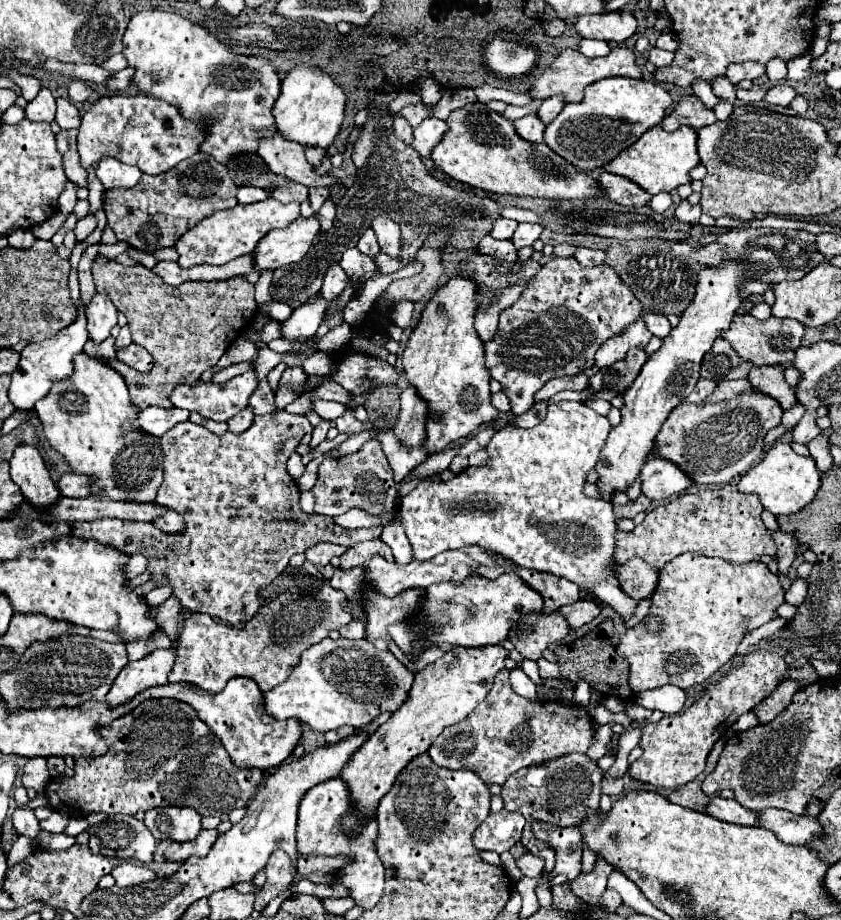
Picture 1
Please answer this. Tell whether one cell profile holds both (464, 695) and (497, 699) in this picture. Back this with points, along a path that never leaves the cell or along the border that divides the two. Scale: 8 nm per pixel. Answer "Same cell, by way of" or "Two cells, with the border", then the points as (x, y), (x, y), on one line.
Two cells, with the border (428, 752), (431, 743), (447, 727), (459, 724), (481, 701), (484, 701), (487, 693), (490, 693), (497, 673), (504, 668)

